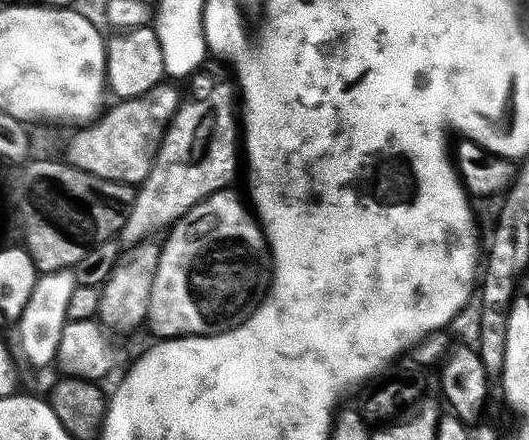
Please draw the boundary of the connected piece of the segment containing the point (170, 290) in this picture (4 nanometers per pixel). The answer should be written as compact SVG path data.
M236 190L220 191L209 199L205 199L199 205L191 209L189 215L184 215L178 223L174 223L168 232L169 240L164 240L161 248L161 260L159 261L159 273L155 273L155 289L151 289L151 309L149 310L148 330L153 330L157 334L158 340L166 339L190 339L196 335L222 335L228 331L233 331L236 327L241 327L252 317L254 311L265 302L269 295L269 290L273 285L273 252L270 250L269 238L265 235L264 228L250 204L245 203L236 195Z

